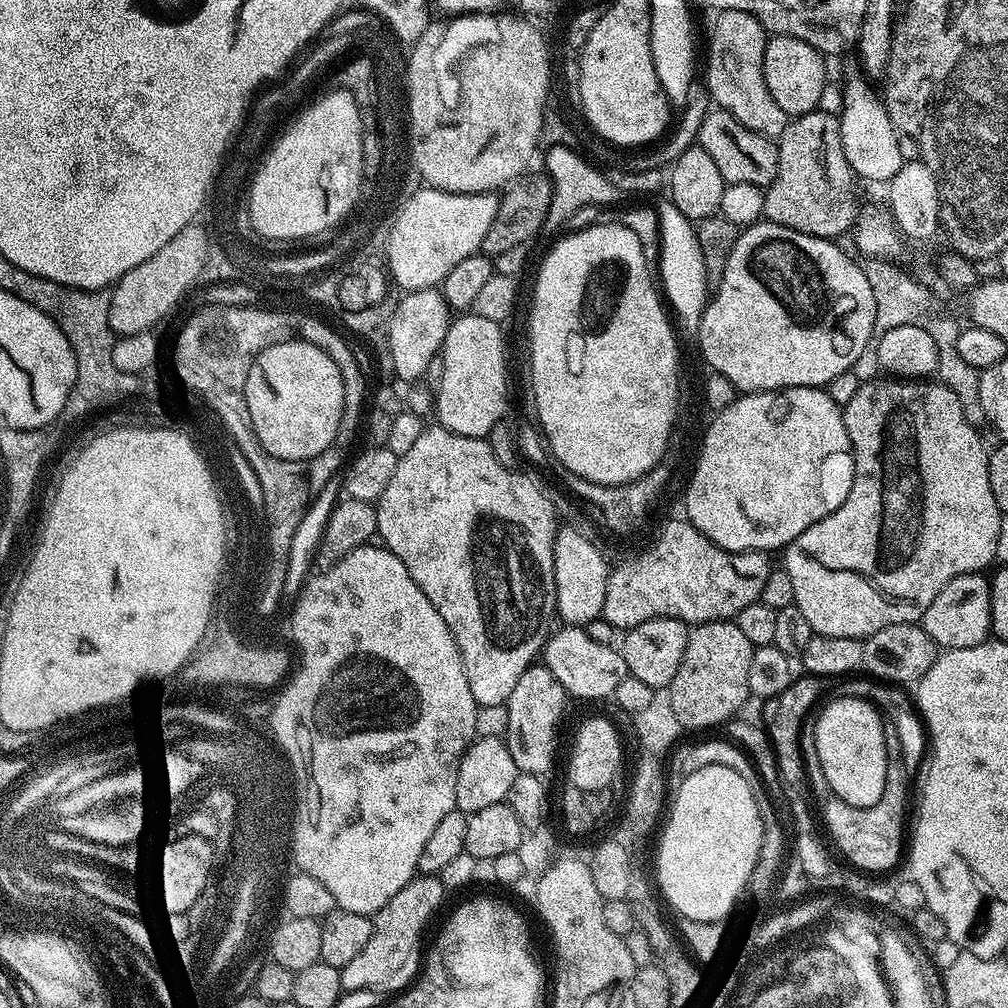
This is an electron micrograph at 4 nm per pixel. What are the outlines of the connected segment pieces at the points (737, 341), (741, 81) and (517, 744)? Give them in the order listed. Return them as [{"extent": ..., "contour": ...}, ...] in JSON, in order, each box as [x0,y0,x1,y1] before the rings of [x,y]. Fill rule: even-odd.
[{"extent":[698,220,875,394],"contour":[[[769,220],[747,225],[747,227],[737,235],[736,241],[734,242],[734,250],[730,250],[730,258],[726,262],[720,283],[715,285],[714,291],[711,293],[708,304],[705,306],[704,313],[702,314],[698,339],[700,339],[700,352],[704,355],[705,362],[709,364],[707,367],[711,369],[711,371],[730,378],[732,385],[744,394],[750,392],[775,392],[782,388],[818,388],[826,386],[831,380],[838,378],[838,374],[849,371],[855,360],[866,351],[874,340],[872,333],[875,322],[873,305],[869,299],[868,287],[864,282],[863,267],[858,266],[858,264],[856,266],[856,264],[857,261],[855,259],[847,257],[846,254],[842,254],[841,250],[838,250],[838,246],[831,240],[814,238],[810,234],[798,234],[786,226],[778,226]],[[746,260],[750,260],[750,262],[748,262],[748,272],[750,272],[750,276],[758,278],[760,282],[764,282],[764,284],[768,284],[768,286],[770,286],[770,284],[772,284],[772,286],[784,284],[784,286],[788,288],[788,284],[794,284],[794,286],[798,284],[798,286],[802,286],[802,290],[798,290],[798,296],[800,296],[800,292],[802,292],[802,296],[804,296],[804,276],[818,276],[822,288],[824,288],[824,286],[830,286],[832,298],[826,296],[826,300],[830,300],[830,312],[828,312],[828,316],[822,320],[822,324],[810,324],[810,326],[806,326],[806,328],[798,328],[798,326],[804,326],[804,298],[800,298],[800,304],[796,306],[798,310],[788,310],[788,290],[766,290],[766,292],[768,292],[768,294],[766,294],[758,284],[752,282],[752,278],[746,276]],[[776,260],[804,260],[804,276],[802,276],[802,282],[796,280],[796,276],[792,278],[792,276],[788,274],[788,272],[790,272],[788,266],[782,268],[782,264],[788,264],[788,262],[776,262]]]},{"extent":[708,10,790,137],"contour":[[[724,10],[717,16],[708,40],[708,92],[716,99],[715,107],[725,108],[742,126],[762,136],[780,137],[790,117],[770,98],[764,81],[764,51],[769,42],[766,31],[755,17],[740,10]]]},{"extent":[506,662,566,778],"contour":[[[536,662],[532,672],[536,676],[522,674],[518,678],[518,682],[508,699],[506,705],[508,709],[506,743],[517,769],[521,773],[528,773],[540,778],[544,776],[543,772],[551,770],[552,763],[556,760],[556,727],[560,724],[557,718],[557,706],[566,700],[566,696],[563,691],[557,689],[554,689],[555,691],[540,691],[539,687],[545,680],[546,672],[543,663]]]}]

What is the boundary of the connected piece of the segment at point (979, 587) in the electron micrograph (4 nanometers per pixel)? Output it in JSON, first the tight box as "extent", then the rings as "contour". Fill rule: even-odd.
{"extent":[922,572,992,650],"contour":[[[971,572],[946,582],[946,586],[938,590],[938,598],[934,598],[934,602],[930,602],[930,606],[924,611],[922,627],[940,650],[969,648],[985,643],[992,631],[989,577]]]}

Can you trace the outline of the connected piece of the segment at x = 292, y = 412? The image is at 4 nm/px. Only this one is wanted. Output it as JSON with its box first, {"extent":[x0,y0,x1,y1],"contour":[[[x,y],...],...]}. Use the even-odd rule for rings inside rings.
{"extent":[244,339,343,462],"contour":[[[304,339],[270,346],[256,356],[246,375],[244,401],[255,421],[260,442],[270,455],[287,462],[307,462],[335,445],[343,412],[343,379],[336,363],[318,346]]]}

